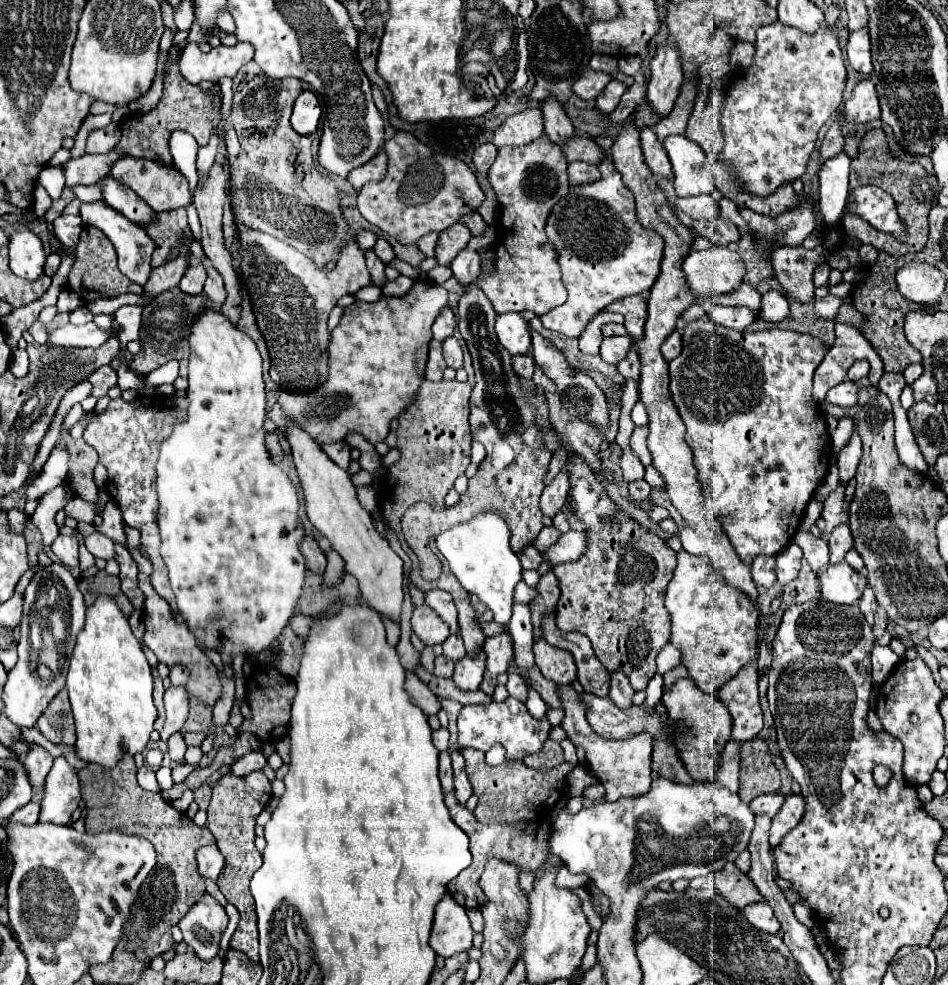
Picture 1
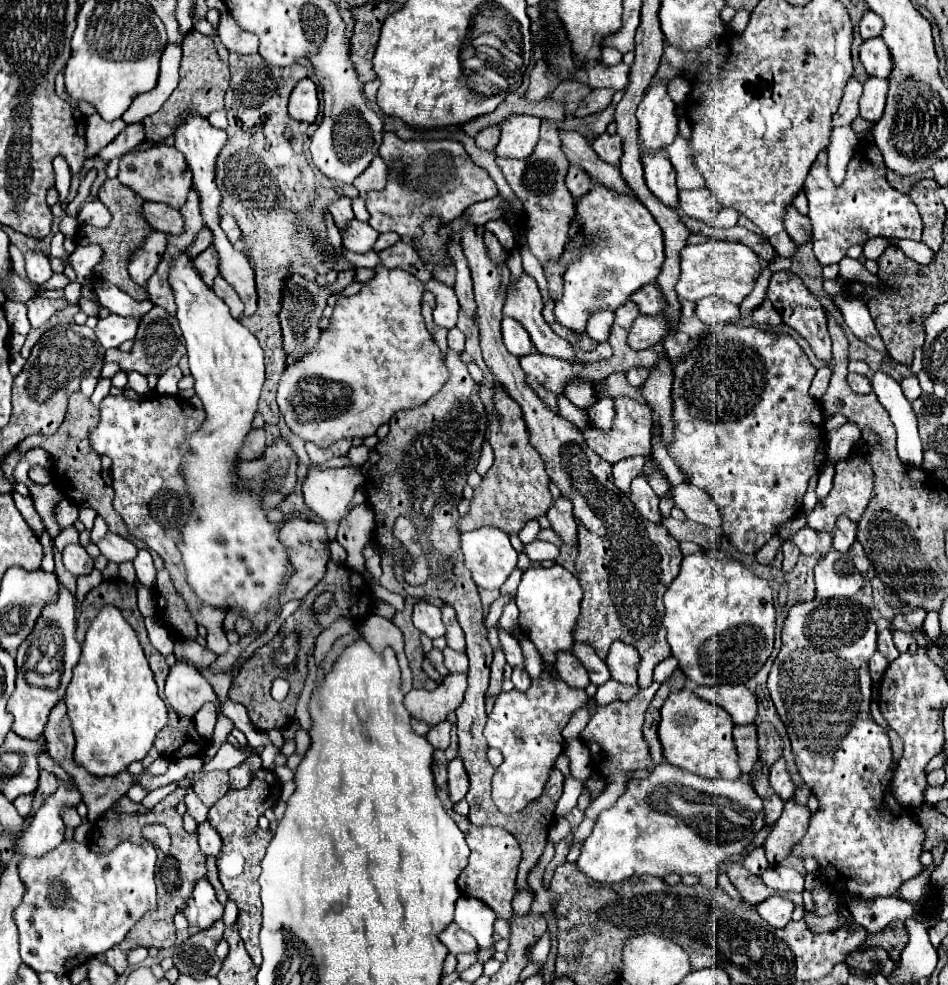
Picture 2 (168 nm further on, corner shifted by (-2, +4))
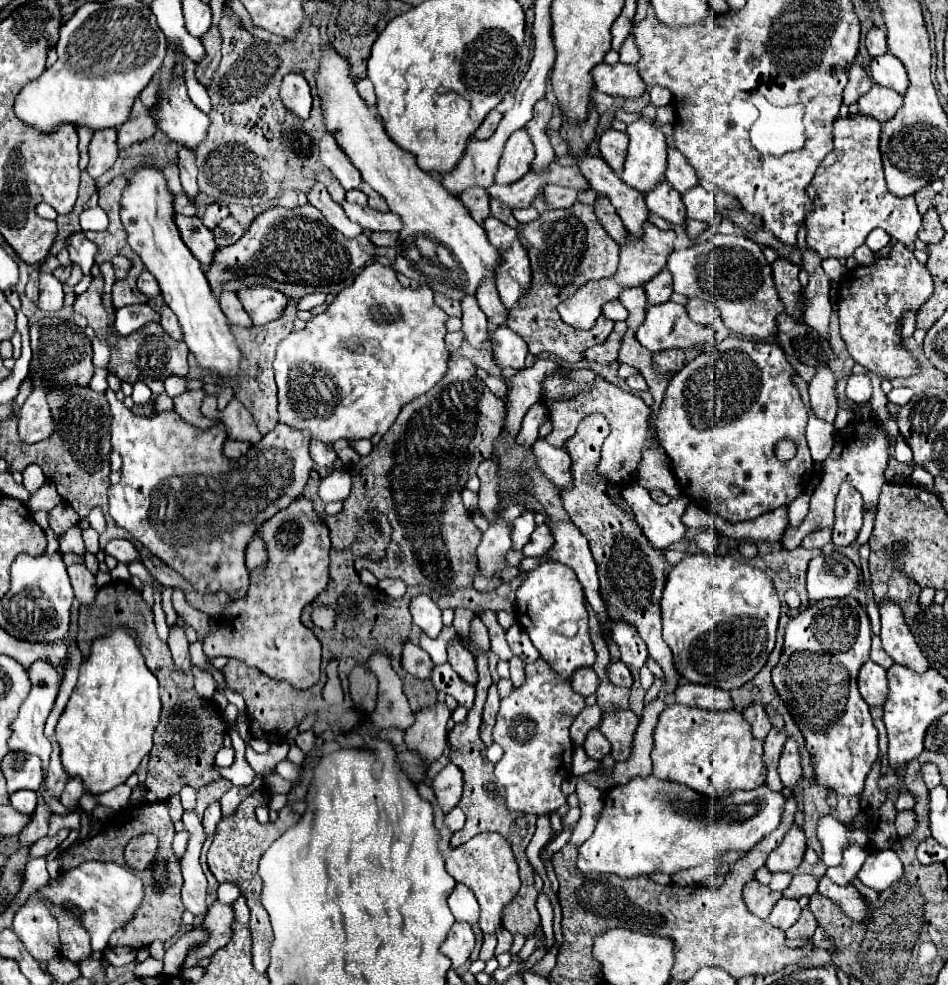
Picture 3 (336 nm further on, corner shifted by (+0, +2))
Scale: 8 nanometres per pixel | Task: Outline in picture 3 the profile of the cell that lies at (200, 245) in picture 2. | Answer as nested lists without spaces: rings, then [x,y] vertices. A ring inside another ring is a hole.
[[[208,204],[202,222],[204,222],[204,226],[208,226],[208,228],[212,230],[212,226],[216,226],[216,224],[218,224],[222,218],[226,218],[228,214],[230,214],[230,212],[228,212],[226,206],[222,206],[222,204]]]

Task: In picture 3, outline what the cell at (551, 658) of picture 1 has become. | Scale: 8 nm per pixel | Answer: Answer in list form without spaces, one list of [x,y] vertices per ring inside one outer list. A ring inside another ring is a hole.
[[[580,668],[572,678],[574,692],[578,692],[584,698],[594,694],[598,690],[598,686],[600,686],[600,680],[598,680],[598,676],[596,676],[596,672],[592,668]]]

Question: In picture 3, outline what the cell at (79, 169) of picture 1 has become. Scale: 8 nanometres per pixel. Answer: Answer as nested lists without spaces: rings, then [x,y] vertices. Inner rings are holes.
[[[136,100],[132,106],[132,112],[130,112],[130,118],[118,128],[118,146],[126,148],[134,142],[148,140],[154,136],[156,130],[158,130],[158,126],[156,126],[156,120],[152,118],[150,110],[140,100]]]

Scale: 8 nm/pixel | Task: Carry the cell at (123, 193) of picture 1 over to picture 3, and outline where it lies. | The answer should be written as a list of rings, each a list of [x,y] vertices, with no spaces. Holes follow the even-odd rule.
[[[176,216],[178,230],[182,234],[184,244],[190,248],[190,252],[198,258],[198,262],[204,266],[204,270],[210,268],[210,262],[214,258],[216,242],[212,230],[208,230],[200,218],[188,218],[188,216]]]

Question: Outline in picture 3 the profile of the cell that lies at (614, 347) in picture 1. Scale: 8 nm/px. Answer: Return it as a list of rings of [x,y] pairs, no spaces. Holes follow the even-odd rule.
[[[664,302],[664,304],[658,304],[658,306],[648,306],[646,320],[638,328],[636,338],[650,352],[662,352],[662,350],[670,350],[670,348],[680,348],[684,352],[692,352],[694,348],[700,350],[702,344],[716,344],[714,330],[710,326],[694,324],[688,318],[686,308],[680,306],[680,304],[674,304],[674,302]]]

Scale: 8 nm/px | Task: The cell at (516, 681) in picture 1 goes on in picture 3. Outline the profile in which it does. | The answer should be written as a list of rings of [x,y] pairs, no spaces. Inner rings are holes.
[[[512,656],[512,660],[508,664],[510,664],[510,680],[512,680],[514,688],[522,686],[524,684],[524,666],[526,664],[518,656]]]

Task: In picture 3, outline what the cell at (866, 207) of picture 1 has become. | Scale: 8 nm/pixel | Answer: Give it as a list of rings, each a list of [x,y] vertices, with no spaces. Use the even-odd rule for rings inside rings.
[[[862,112],[834,122],[834,150],[822,160],[810,182],[814,212],[806,216],[806,244],[822,258],[852,256],[874,228],[884,228],[896,242],[912,244],[916,240],[922,218],[914,196],[898,198],[884,182],[878,150],[880,132],[882,124]]]

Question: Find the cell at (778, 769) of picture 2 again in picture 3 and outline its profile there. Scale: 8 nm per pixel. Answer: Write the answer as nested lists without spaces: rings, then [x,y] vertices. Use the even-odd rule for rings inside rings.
[[[788,738],[782,756],[780,756],[780,766],[778,766],[782,784],[786,788],[794,788],[798,778],[802,776],[802,764],[800,764],[800,752],[798,752],[798,742],[794,738]]]

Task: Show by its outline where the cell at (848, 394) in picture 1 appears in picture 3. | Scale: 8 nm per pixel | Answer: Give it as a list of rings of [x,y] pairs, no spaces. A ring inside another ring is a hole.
[[[852,374],[846,384],[846,396],[852,402],[868,402],[872,396],[872,384],[866,374]]]

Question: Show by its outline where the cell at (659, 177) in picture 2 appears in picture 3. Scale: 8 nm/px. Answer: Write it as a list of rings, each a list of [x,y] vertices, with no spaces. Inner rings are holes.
[[[660,182],[658,188],[646,194],[646,206],[652,214],[658,214],[674,228],[682,228],[686,222],[686,210],[680,198],[682,196],[674,192],[674,188],[668,182]]]

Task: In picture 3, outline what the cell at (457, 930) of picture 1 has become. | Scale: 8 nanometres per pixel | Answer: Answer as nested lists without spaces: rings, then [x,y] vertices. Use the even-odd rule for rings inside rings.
[[[454,922],[450,934],[446,936],[440,952],[452,960],[452,968],[460,968],[474,948],[474,932],[468,922]]]

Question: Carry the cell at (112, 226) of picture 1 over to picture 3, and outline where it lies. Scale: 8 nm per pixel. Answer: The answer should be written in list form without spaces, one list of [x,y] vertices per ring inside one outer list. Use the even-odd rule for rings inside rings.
[[[144,270],[144,272],[140,274],[140,278],[138,278],[138,290],[140,290],[144,296],[148,296],[148,298],[160,296],[160,286],[158,286],[156,278],[148,274],[148,270]]]

